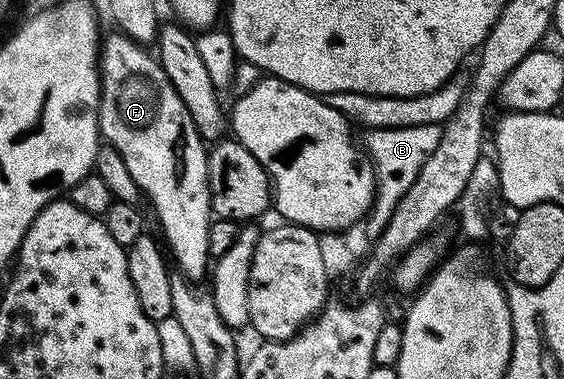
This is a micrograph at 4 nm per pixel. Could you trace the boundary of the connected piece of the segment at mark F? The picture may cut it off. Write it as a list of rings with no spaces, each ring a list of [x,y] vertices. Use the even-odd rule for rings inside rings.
[[[113,32],[110,38],[108,35],[102,41],[99,59],[101,106],[97,110],[97,123],[101,129],[102,139],[113,146],[115,152],[119,152],[119,156],[123,156],[123,164],[127,164],[127,172],[131,172],[132,185],[138,186],[149,197],[149,202],[157,213],[157,222],[161,225],[160,237],[175,266],[177,261],[176,269],[190,280],[201,280],[197,278],[203,277],[204,274],[206,277],[211,266],[208,230],[213,205],[207,176],[207,146],[187,112],[187,104],[179,100],[179,92],[175,92],[171,80],[167,80],[167,72],[163,72],[156,57],[145,50],[148,49],[142,43],[131,40],[120,32]]]

